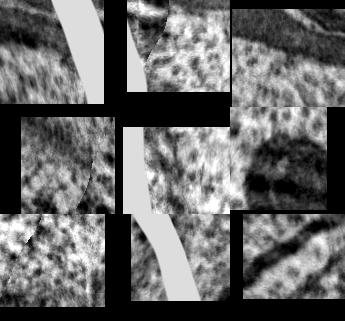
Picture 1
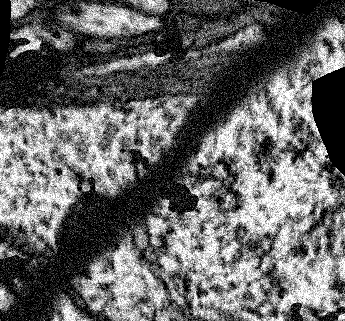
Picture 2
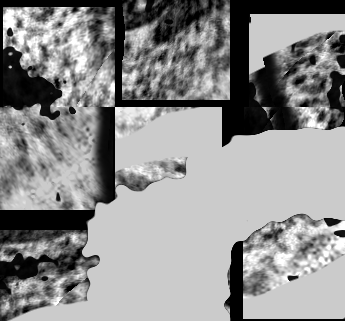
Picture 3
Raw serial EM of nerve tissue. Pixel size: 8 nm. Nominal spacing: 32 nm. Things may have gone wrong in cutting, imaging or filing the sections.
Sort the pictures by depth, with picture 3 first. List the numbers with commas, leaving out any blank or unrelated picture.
3, 2, 1

